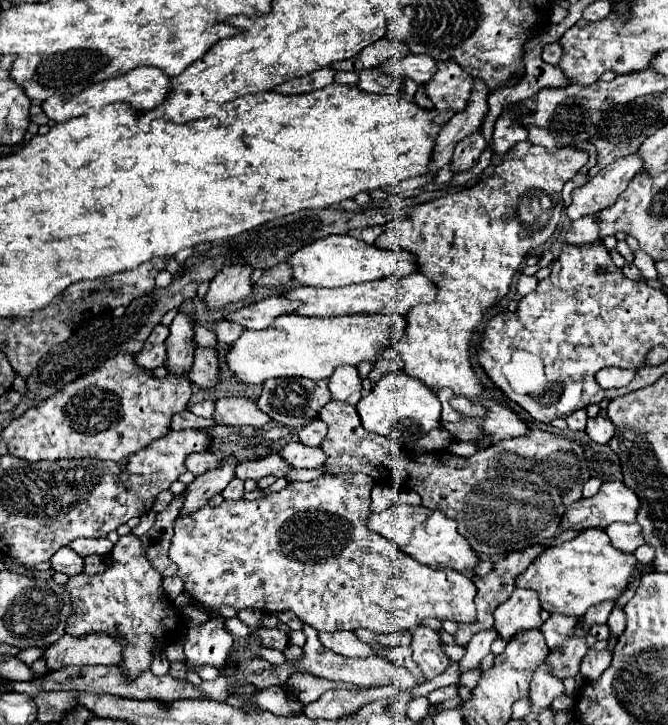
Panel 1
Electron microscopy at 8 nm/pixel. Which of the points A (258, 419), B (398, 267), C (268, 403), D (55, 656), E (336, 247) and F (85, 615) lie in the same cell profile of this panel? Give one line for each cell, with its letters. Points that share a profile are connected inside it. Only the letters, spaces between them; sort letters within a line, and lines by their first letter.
A
B E
C
D
F

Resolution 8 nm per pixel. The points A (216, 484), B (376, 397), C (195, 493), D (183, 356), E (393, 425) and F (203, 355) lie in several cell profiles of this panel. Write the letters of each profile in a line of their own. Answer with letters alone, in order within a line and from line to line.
A C
B E
D
F

